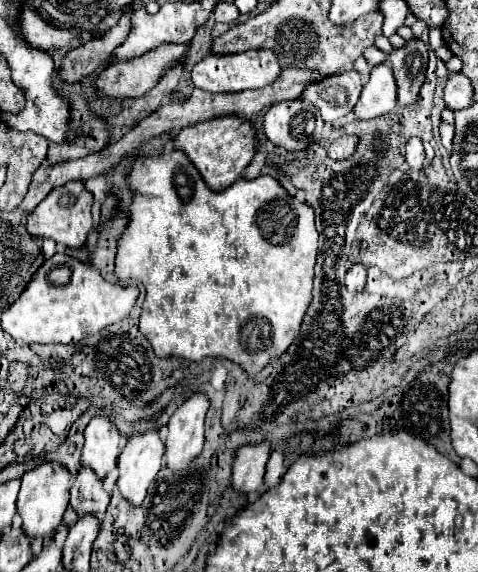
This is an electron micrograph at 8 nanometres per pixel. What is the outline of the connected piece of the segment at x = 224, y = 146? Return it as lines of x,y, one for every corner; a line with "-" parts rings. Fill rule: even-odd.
223,115
211,121
195,123
193,127
181,129
181,133
175,137
175,149
183,149
187,153
187,157
203,175
205,183
215,191
229,187
241,177
243,169
255,155
255,147
257,147
255,129
251,127
251,121
243,121
243,117
239,115

